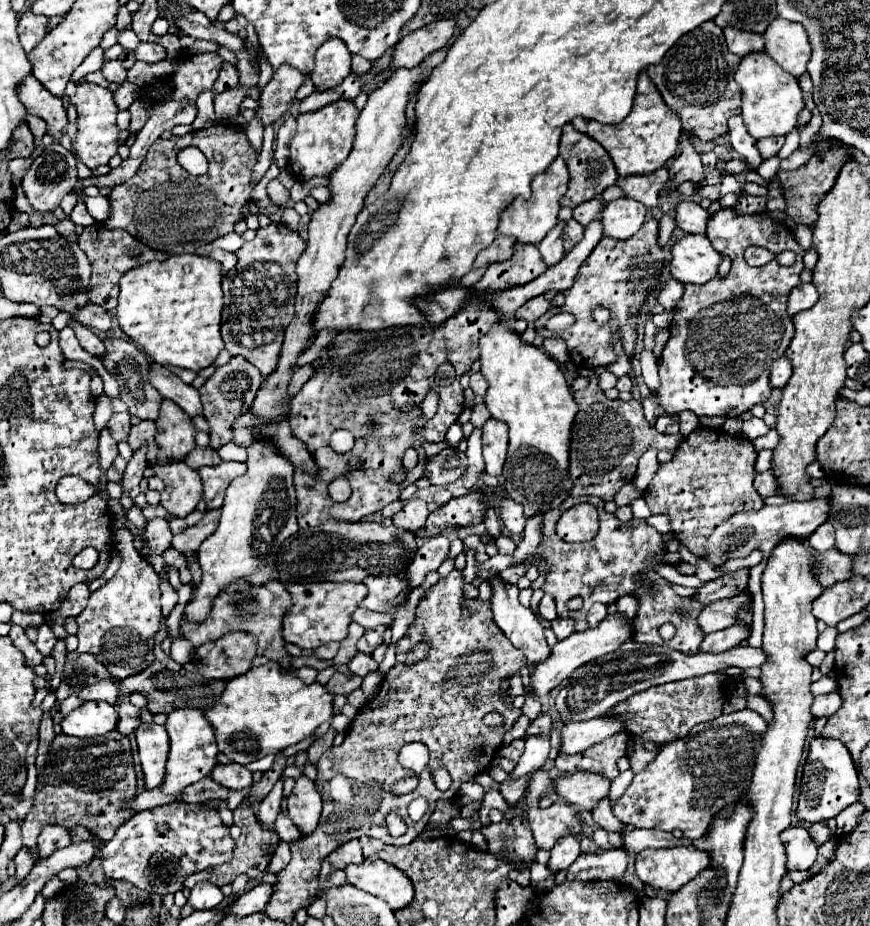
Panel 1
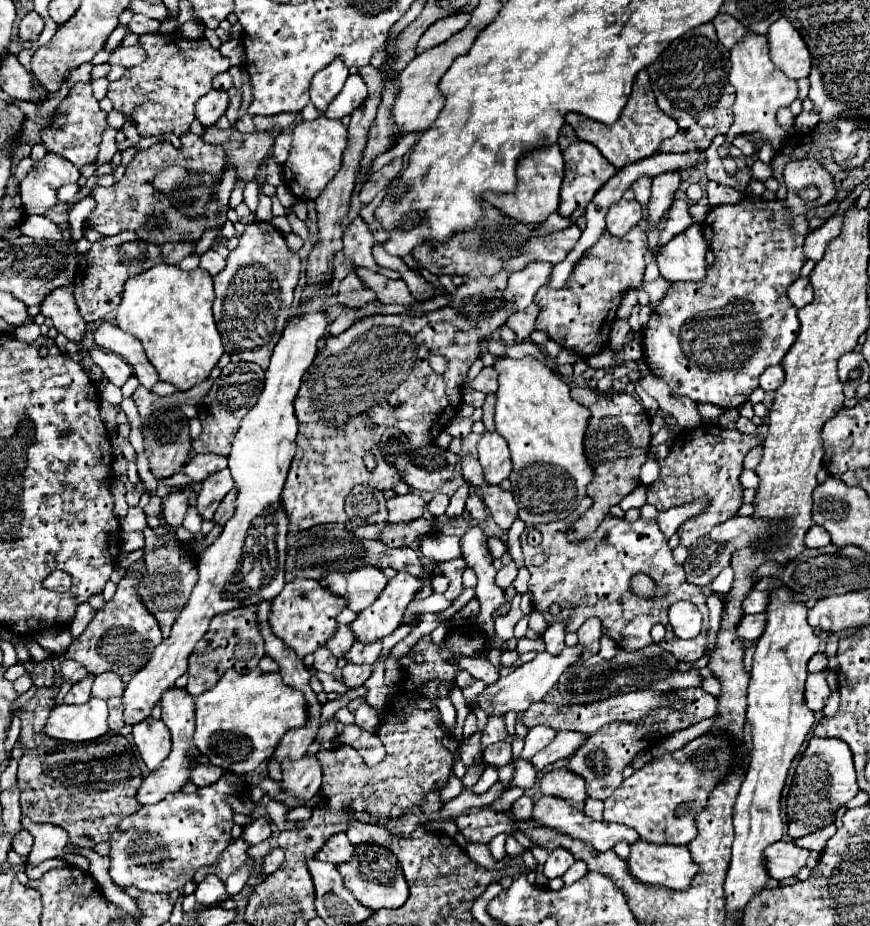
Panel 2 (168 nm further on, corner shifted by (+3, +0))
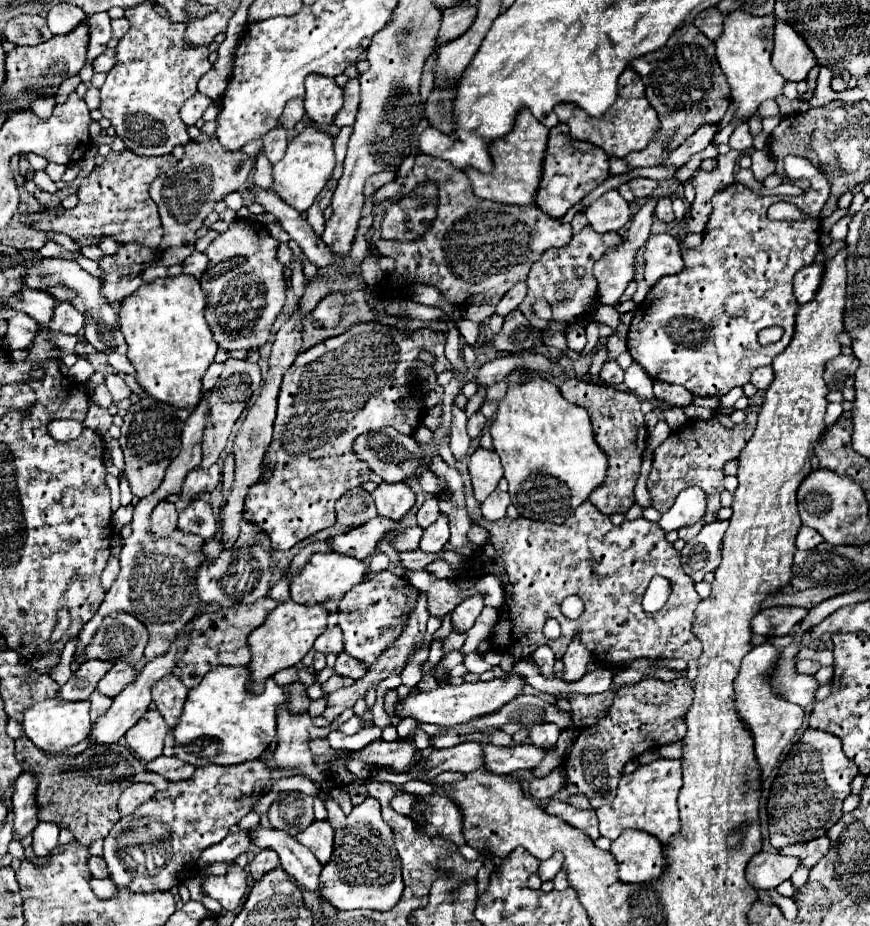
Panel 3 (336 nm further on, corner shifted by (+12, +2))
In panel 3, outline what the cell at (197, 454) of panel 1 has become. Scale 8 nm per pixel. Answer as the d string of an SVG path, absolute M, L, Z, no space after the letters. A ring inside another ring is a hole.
M213 464L213 468L209 468L209 470L197 468L197 470L189 472L189 476L183 482L181 494L179 494L181 498L175 503L177 511L181 512L185 510L187 504L191 504L195 496L199 496L203 492L215 490L219 482L221 482L221 472L219 472L219 466L217 464Z

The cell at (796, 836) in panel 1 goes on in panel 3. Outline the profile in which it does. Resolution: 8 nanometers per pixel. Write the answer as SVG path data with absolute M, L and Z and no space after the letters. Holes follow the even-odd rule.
M759 852L747 866L747 882L757 890L775 890L797 870L797 858L777 852Z

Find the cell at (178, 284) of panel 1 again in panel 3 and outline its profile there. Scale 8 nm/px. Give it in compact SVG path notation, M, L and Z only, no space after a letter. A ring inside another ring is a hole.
M177 276L177 278L159 278L151 284L141 284L133 296L125 298L119 310L119 324L121 332L125 336L125 342L129 346L127 358L135 366L137 372L137 384L155 400L171 404L175 408L195 408L201 402L201 380L209 368L209 364L215 360L217 354L217 342L211 336L211 330L203 318L205 308L205 294L201 292L201 286L193 276Z

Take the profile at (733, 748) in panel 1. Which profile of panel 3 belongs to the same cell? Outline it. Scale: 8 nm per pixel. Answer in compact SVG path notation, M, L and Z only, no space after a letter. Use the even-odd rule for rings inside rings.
M659 758L651 764L639 766L635 772L625 774L619 782L617 796L613 804L597 808L599 818L599 832L609 840L617 840L619 834L627 828L643 830L653 834L661 844L679 832L679 808L677 808L677 794L681 790L681 760L665 760Z

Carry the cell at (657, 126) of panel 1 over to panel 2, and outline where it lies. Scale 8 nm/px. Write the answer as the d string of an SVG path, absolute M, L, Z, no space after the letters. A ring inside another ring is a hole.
M646 70L638 72L638 76L634 78L634 88L632 88L630 100L624 106L620 118L612 126L600 124L596 120L584 118L584 116L574 114L574 112L566 114L566 122L574 128L574 132L580 140L594 144L602 152L602 156L606 160L610 160L618 170L632 164L632 162L638 162L638 160L644 160L644 158L656 154L660 142L678 132L678 124L674 122L674 118L670 118L668 114L662 114L662 110L658 108L656 96L650 88L650 80L648 80Z

